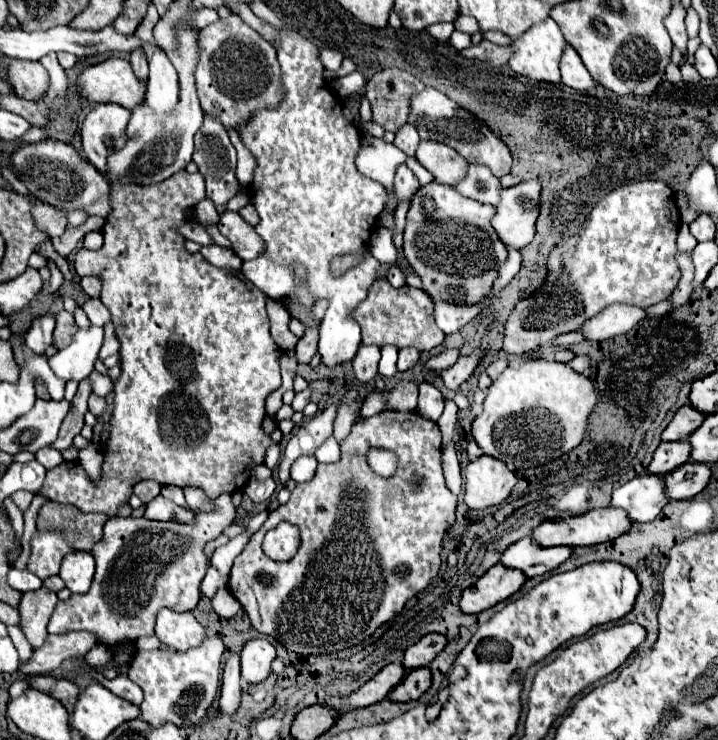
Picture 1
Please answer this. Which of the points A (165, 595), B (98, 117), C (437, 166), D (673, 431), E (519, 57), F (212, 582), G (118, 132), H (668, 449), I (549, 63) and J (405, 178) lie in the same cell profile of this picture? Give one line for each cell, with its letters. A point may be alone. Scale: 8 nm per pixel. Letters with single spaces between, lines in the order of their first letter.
A
B G
C
D
E I
F
H
J

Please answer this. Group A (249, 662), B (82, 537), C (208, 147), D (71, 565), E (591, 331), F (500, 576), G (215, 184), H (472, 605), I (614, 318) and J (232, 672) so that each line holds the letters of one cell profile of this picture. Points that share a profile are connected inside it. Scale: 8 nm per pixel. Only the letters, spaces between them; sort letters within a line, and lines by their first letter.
A
B
C G
D
E I
F H
J

